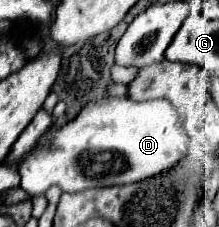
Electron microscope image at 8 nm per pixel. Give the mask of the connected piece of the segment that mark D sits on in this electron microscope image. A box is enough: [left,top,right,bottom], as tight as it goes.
[19,98,187,196]

